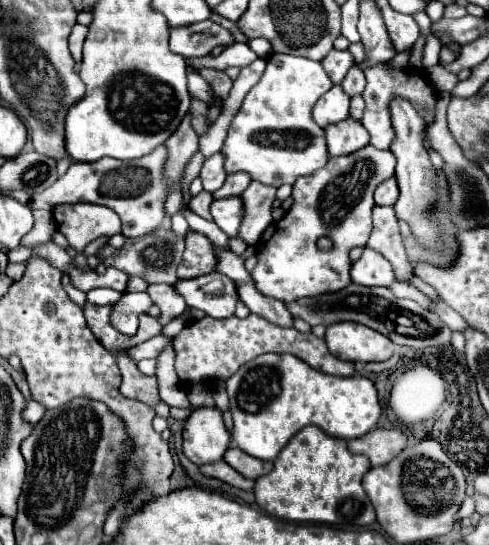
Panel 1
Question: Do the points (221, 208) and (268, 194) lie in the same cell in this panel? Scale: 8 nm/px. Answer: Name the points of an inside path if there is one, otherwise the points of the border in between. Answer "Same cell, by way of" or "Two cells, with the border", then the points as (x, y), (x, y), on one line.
Two cells, with the border (239, 236), (240, 223), (242, 222), (242, 217), (244, 214), (244, 208), (241, 204), (240, 197)

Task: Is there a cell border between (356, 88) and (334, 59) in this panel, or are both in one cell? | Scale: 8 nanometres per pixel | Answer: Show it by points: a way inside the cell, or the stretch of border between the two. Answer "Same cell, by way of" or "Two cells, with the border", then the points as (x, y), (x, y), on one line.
Two cells, with the border (341, 84), (344, 80), (344, 77), (348, 74), (348, 71), (353, 66), (356, 65)

